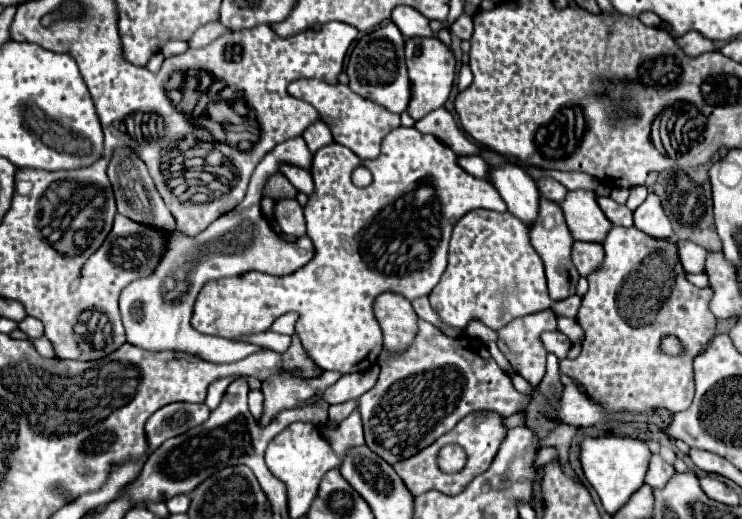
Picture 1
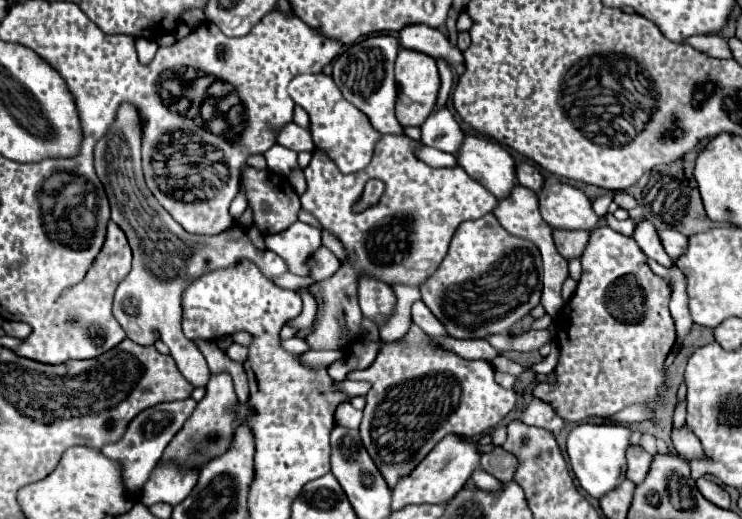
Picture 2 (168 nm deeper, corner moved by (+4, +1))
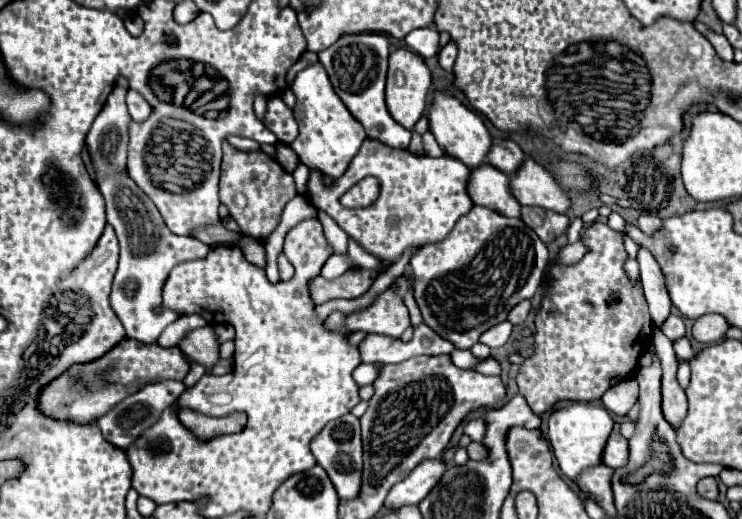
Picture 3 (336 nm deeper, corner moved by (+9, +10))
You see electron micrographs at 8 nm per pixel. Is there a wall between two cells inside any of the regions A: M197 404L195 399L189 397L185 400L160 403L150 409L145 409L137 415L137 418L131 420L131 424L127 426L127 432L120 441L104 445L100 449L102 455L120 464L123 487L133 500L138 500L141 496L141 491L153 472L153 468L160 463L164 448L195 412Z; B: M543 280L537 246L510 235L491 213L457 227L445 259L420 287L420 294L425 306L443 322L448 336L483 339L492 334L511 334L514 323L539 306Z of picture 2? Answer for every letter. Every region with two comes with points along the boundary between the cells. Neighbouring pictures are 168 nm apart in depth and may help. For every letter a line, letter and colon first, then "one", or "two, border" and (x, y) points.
A: one
B: one

